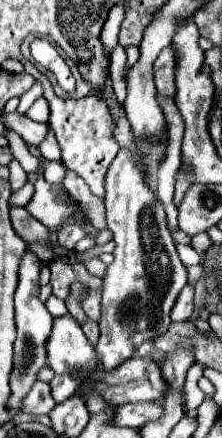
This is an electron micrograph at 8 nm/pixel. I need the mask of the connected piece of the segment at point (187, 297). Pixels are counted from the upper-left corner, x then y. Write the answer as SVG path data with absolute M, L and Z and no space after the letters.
M187 284L183 288L183 292L179 294L175 306L171 310L171 320L173 322L183 322L191 318L195 305L194 305L195 287Z

